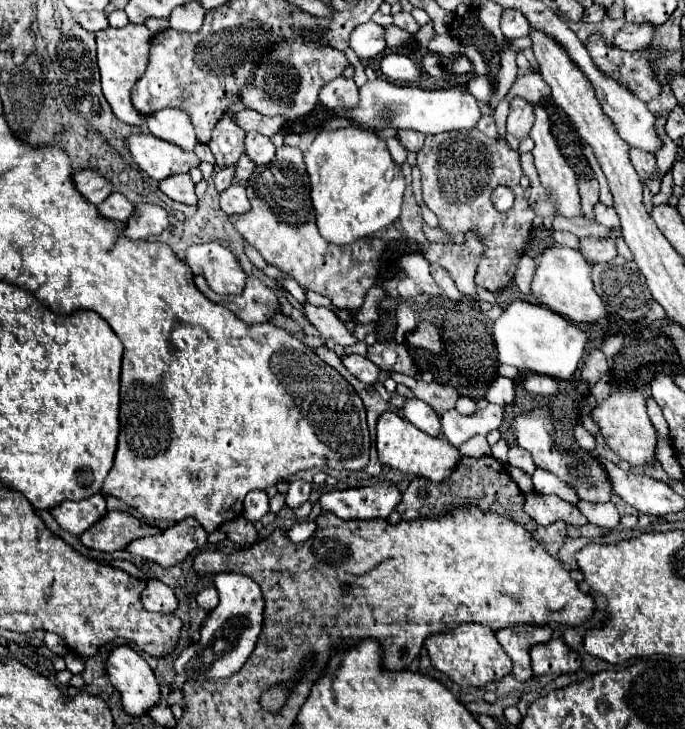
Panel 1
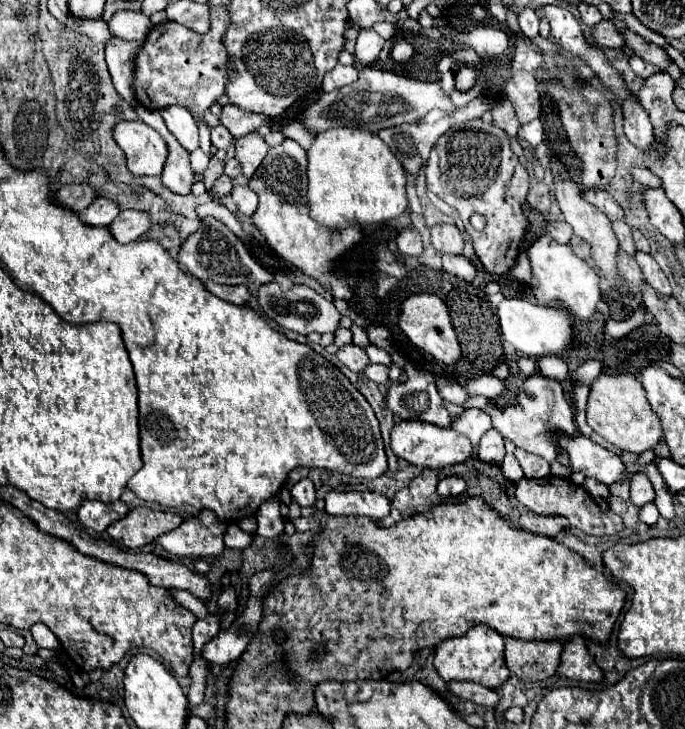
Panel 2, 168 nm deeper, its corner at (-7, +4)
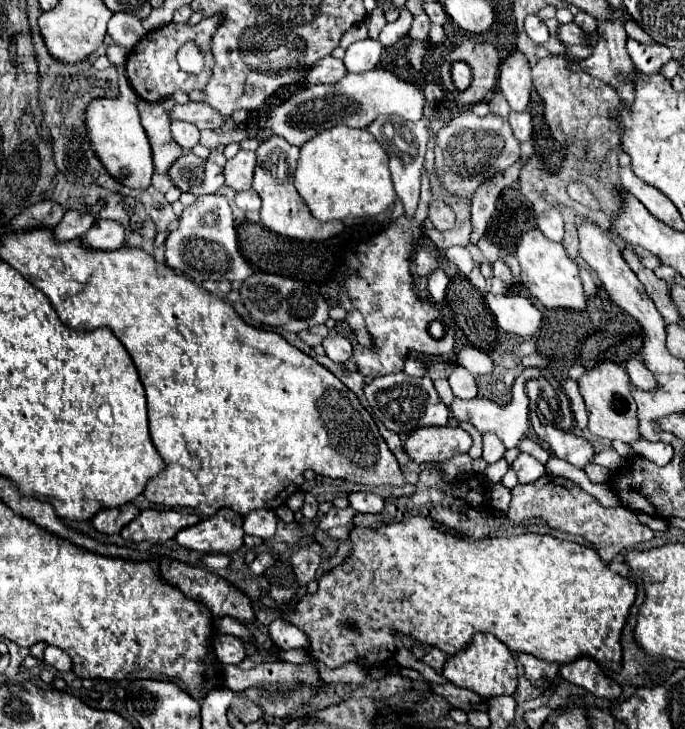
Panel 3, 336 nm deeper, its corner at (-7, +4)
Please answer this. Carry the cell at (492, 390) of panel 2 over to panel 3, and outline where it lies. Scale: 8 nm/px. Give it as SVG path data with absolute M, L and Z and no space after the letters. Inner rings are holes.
M457 367L457 369L451 373L449 383L451 383L451 387L453 387L455 397L461 397L461 399L475 399L475 397L477 397L475 377L473 377L465 367Z

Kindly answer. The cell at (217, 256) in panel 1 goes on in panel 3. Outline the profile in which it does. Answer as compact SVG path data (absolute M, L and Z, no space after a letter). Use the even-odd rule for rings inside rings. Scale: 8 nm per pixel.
M219 195L197 197L193 205L183 209L177 231L169 231L169 237L165 241L165 261L171 269L183 273L197 285L201 285L205 279L245 281L253 271L237 249L237 233L231 207L227 199Z

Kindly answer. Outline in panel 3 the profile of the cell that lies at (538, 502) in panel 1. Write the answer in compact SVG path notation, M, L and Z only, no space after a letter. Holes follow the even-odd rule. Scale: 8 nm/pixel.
M549 475L539 477L535 483L517 485L511 491L511 507L507 517L515 523L523 523L527 519L539 517L551 529L559 529L571 535L581 535L583 539L595 545L595 551L605 563L613 559L607 555L619 555L621 551L629 549L629 545L649 541L655 535L647 525L639 523L637 515L631 513L629 509L623 509L623 507L607 509L593 495L589 495L585 489L581 489L573 481L561 479L561 477L551 479Z

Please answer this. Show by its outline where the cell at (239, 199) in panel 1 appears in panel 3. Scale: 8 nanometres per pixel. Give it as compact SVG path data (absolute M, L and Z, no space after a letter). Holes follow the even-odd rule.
M249 189L249 191L243 191L243 193L235 195L235 205L241 211L259 211L261 199L259 199L259 195L253 189Z

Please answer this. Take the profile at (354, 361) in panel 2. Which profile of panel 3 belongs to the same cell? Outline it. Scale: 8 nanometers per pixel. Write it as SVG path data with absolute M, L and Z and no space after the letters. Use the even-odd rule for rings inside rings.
M335 329L329 331L329 335L323 339L321 345L325 347L327 357L333 359L333 361L337 361L337 363L343 363L343 361L347 361L351 357L353 345L345 337L341 337Z

